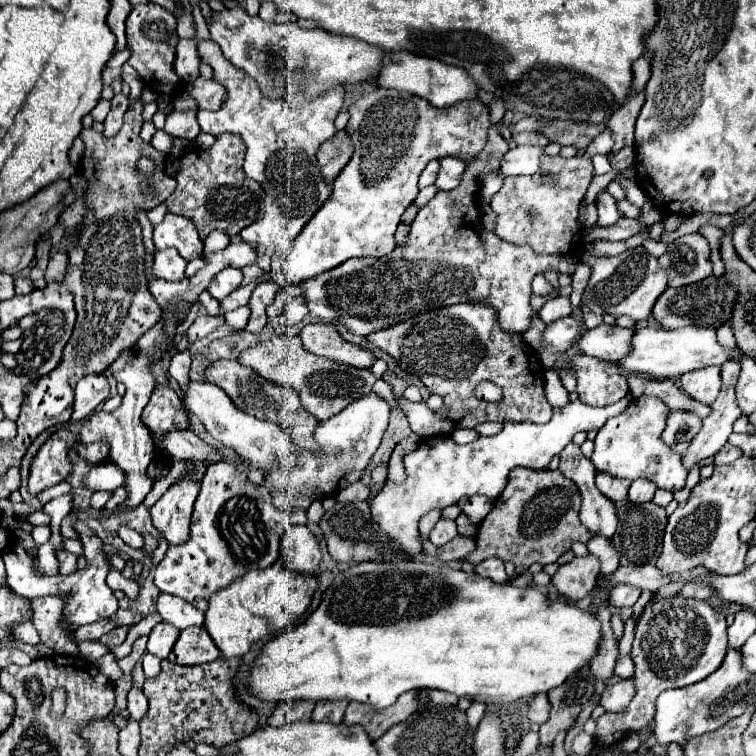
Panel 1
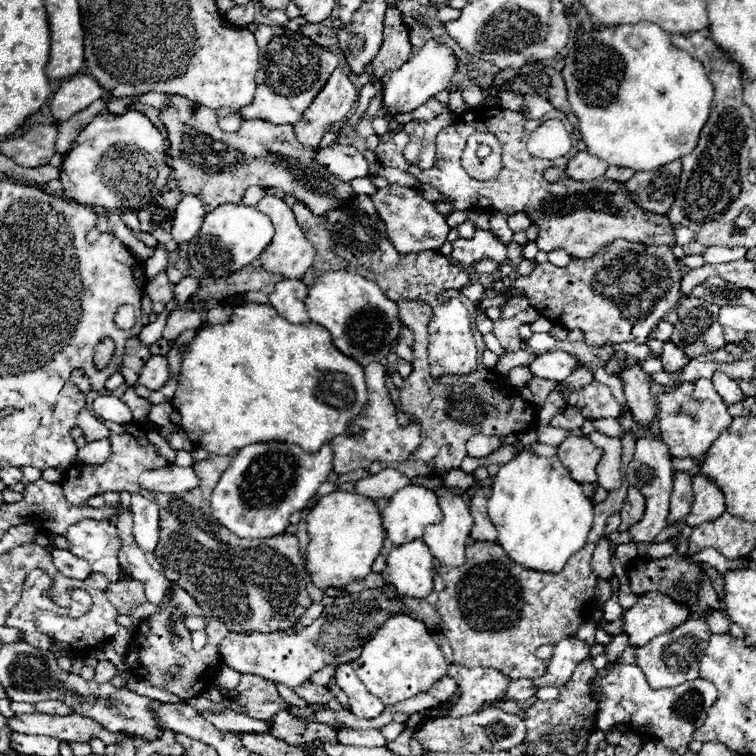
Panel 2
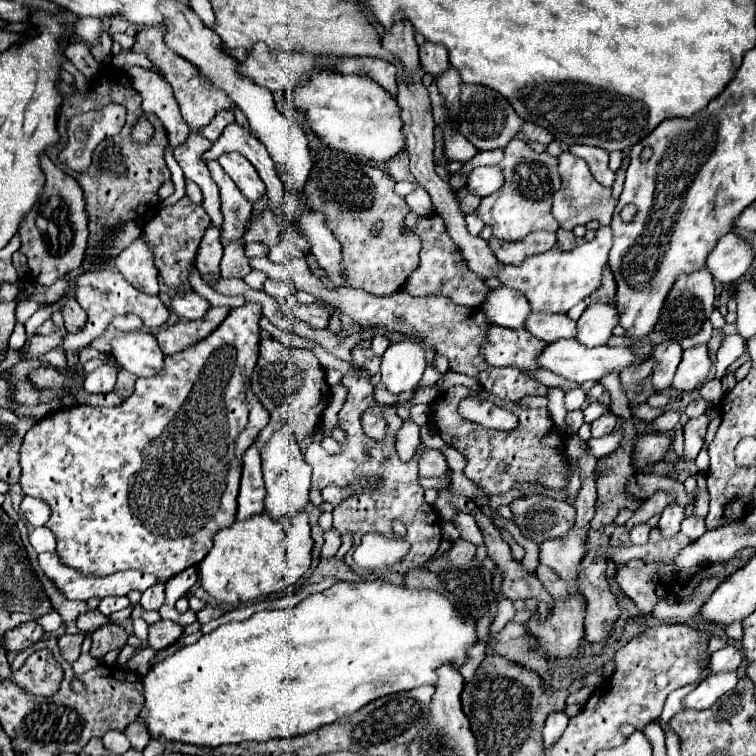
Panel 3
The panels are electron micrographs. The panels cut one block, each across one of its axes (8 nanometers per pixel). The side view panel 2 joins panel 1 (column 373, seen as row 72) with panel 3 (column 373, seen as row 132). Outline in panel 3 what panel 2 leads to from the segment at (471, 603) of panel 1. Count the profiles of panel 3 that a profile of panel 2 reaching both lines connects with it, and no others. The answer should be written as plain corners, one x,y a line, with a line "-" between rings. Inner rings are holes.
372,580
372,582
336,582
324,592
312,594
300,604
296,604
290,610
262,610
250,616
244,622
228,622
216,628
210,634
200,636
198,642
180,648
176,654
160,660
142,680
144,684
144,704
138,716
146,722
148,734
154,740
160,742
182,742
182,744
194,744
194,746
220,746
220,744
240,744
240,742
268,742
274,738
296,738
300,734
312,732
318,726
330,724
346,714
358,712
368,702
382,698
386,694
396,694
402,690
412,690
422,684
434,684
436,682
436,668
440,664
454,664
460,668
468,656
466,648
474,646
478,642
476,636
476,624
468,622
458,614
458,610
438,592
432,590
410,590
404,586
394,586
384,580

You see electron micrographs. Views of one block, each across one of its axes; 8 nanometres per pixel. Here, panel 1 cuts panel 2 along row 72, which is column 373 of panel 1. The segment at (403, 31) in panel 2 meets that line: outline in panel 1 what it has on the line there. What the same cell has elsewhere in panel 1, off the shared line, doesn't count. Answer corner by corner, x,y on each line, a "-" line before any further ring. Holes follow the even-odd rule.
274,336
272,340
246,350
238,360
242,364
254,368
266,380
296,388
304,410
314,414
320,422
324,422
324,420
332,418
334,414
338,414
340,410
344,410
354,400
354,396
370,394
372,386
376,382
376,376
372,374
370,368
354,368
354,366
338,364
330,358
310,354
308,350
304,350
298,336
294,336
290,340
286,336

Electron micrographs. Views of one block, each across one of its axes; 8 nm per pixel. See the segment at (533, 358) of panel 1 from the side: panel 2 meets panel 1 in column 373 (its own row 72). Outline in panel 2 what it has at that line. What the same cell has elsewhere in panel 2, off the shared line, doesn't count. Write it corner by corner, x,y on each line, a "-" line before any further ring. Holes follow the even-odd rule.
338,66
328,78
326,86
318,92
314,102
304,110
302,118
294,124
296,140
304,146
316,148
322,136
356,106
358,90

